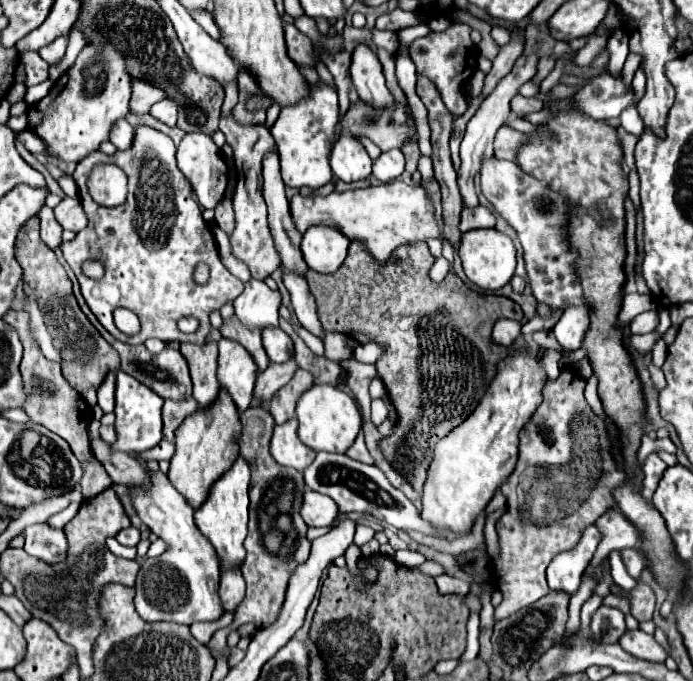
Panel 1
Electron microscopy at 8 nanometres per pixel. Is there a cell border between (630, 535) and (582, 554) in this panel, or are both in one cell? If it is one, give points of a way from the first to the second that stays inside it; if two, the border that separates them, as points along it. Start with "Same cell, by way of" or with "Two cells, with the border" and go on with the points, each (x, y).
Two cells, with the border (590, 565), (602, 539), (601, 530), (595, 524)

